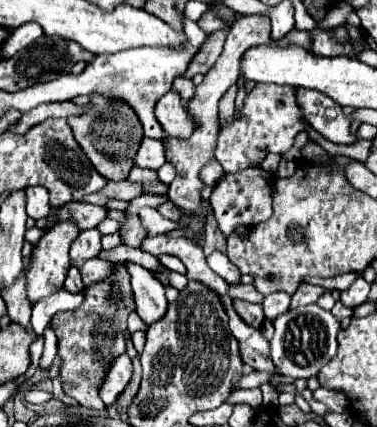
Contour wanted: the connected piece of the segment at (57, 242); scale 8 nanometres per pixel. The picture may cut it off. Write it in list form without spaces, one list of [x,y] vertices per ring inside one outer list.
[[[74,220],[58,222],[34,246],[32,260],[26,264],[26,292],[28,292],[28,298],[30,298],[32,304],[50,296],[50,294],[54,294],[54,292],[58,292],[62,288],[64,278],[68,274],[68,268],[72,266],[68,250],[70,250],[70,244],[76,240],[78,234],[80,234],[80,230],[76,228]]]

